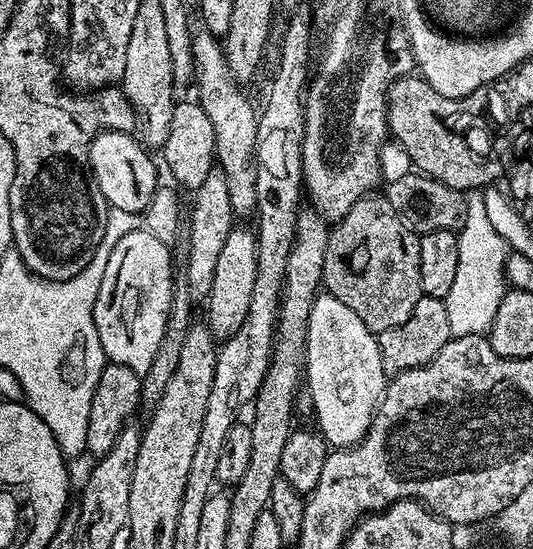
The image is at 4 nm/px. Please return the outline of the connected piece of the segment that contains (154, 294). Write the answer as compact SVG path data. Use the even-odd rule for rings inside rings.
M144 226L118 238L118 246L99 273L102 286L95 302L94 324L102 342L105 357L111 363L130 366L130 370L146 373L154 354L166 334L166 318L172 305L172 291L177 281L172 280L172 252Z

